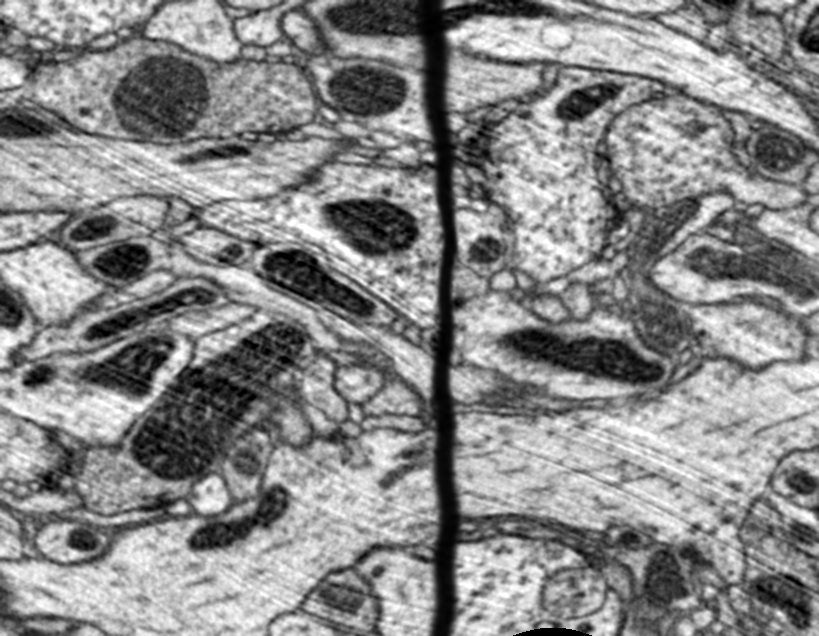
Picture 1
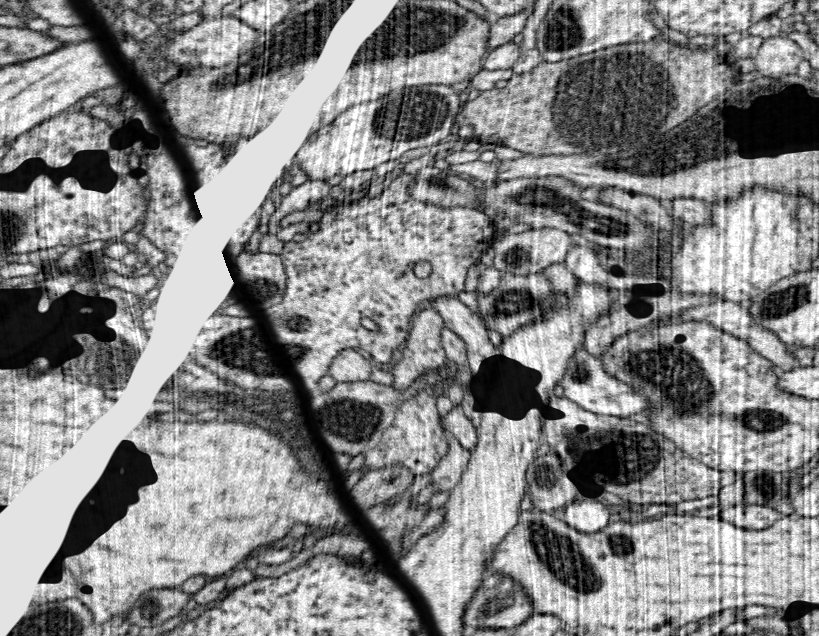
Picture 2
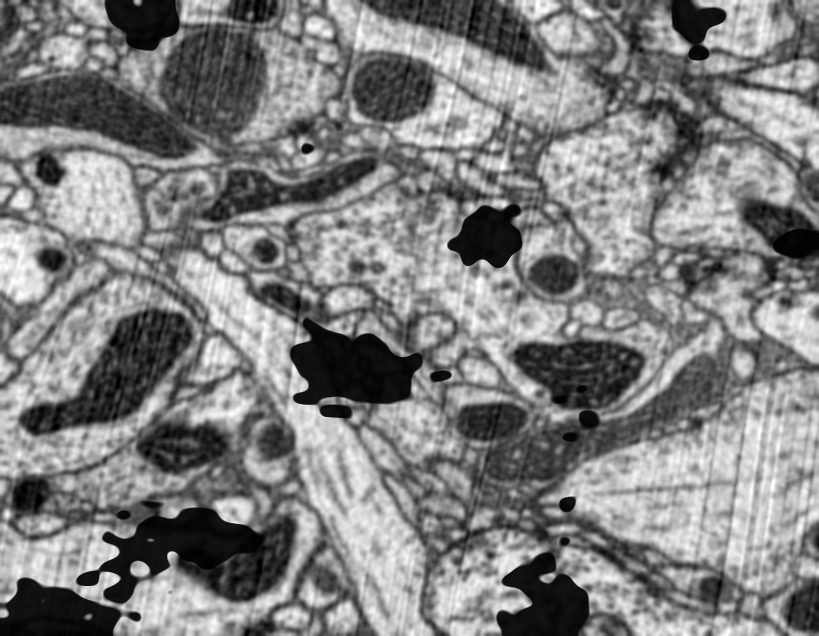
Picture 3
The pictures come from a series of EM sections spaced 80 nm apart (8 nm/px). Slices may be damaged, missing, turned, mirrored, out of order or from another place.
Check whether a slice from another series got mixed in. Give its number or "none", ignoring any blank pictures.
none

